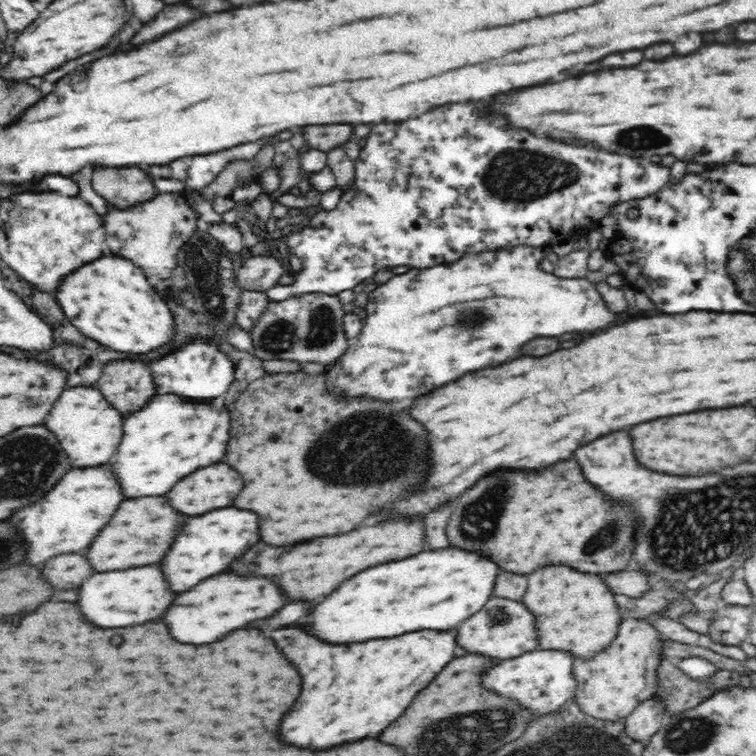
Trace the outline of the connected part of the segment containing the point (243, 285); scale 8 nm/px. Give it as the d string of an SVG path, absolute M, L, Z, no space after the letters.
M268 254L252 256L241 268L234 270L234 282L243 290L267 291L272 286L278 285L284 272L284 265L276 257Z

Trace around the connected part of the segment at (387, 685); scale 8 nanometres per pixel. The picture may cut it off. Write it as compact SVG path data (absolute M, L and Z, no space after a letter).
M298 628L276 630L270 638L302 676L302 692L282 718L280 740L314 752L344 742L376 738L402 716L412 698L454 658L456 648L456 640L450 632L410 632L394 640L370 640L348 646L322 644Z

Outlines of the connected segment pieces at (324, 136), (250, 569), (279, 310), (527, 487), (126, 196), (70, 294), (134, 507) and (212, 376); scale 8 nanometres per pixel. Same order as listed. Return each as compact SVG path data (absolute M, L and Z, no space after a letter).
M322 124L322 126L310 126L304 128L306 144L310 149L328 152L330 149L340 147L340 144L348 142L352 136L350 124Z
M384 520L384 526L362 526L348 534L316 538L306 544L296 546L266 546L254 544L244 556L234 560L228 566L228 572L238 576L268 576L280 584L284 594L290 600L322 600L328 596L342 580L354 576L360 570L366 570L374 564L386 560L402 560L424 550L424 530L420 520Z
M306 293L282 301L270 301L256 326L250 330L253 354L264 360L291 360L332 364L348 348L343 329L344 309L338 295Z
M566 460L536 472L510 472L498 470L490 476L478 480L470 492L462 494L452 502L454 512L446 526L446 536L452 546L464 548L494 560L502 570L514 574L530 574L546 564L566 564L578 568L580 572L606 574L624 570L630 562L630 552L634 548L634 524L638 514L628 506L612 504L596 488L590 488L580 472L576 460Z
M94 168L92 186L118 209L140 206L157 195L152 176L138 168Z
M118 256L100 258L78 268L64 280L62 288L58 288L58 300L66 318L82 330L82 334L118 352L148 354L168 344L176 334L168 304L150 286L138 266Z
M146 496L124 500L110 522L98 532L94 542L86 550L86 558L96 572L108 572L118 568L136 568L138 564L156 564L162 560L166 548L172 544L176 530L184 524L186 516L174 512L164 496Z
M194 339L181 346L174 354L154 360L150 364L152 384L156 394L176 394L184 398L196 398L190 402L218 404L234 380L234 363L216 345L202 339Z

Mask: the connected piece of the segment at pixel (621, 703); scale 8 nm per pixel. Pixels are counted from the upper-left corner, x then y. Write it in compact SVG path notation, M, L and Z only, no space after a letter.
M643 619L622 621L614 642L590 660L572 660L576 679L573 700L582 713L600 722L620 722L641 702L652 699L655 692L656 668L662 660L662 636Z

